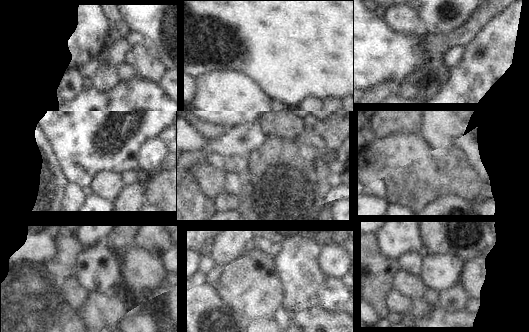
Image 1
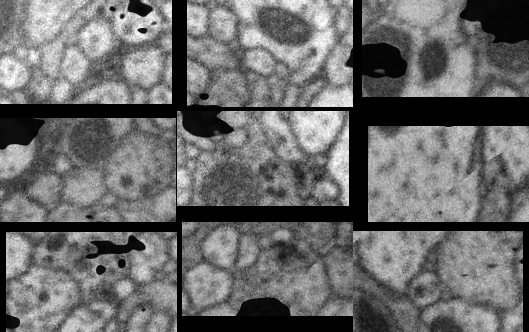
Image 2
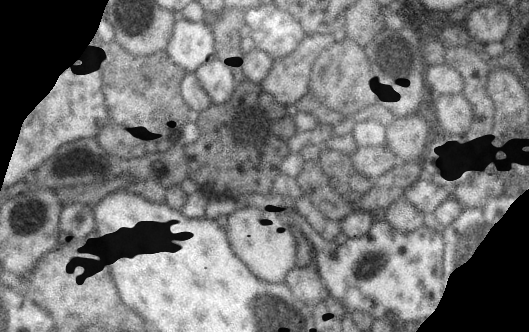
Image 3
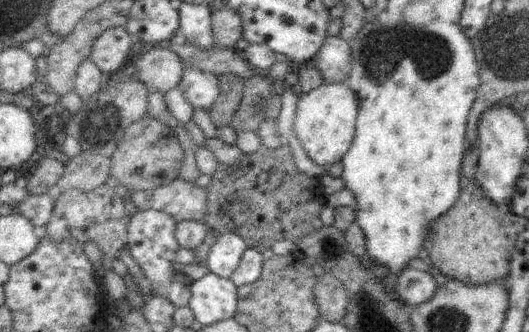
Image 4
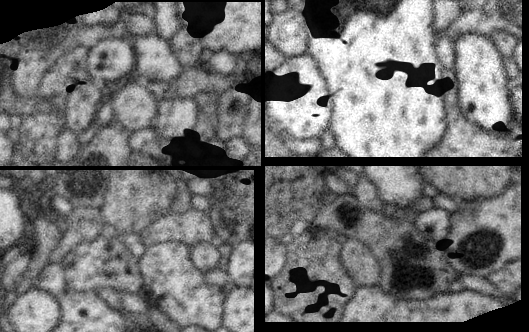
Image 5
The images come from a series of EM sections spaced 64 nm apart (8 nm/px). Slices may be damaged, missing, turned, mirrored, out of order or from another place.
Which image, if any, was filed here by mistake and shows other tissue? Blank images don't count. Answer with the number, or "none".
none

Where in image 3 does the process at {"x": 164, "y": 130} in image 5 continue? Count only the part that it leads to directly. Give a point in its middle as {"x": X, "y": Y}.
{"x": 373, "y": 162}

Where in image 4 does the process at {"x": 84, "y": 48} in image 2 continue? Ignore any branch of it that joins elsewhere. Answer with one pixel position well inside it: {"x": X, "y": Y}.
{"x": 111, "y": 51}

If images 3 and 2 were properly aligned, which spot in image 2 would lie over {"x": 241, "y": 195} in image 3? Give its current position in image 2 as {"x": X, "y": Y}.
{"x": 291, "y": 158}

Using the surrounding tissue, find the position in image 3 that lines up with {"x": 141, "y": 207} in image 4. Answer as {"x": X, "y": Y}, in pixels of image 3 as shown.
{"x": 305, "y": 42}

